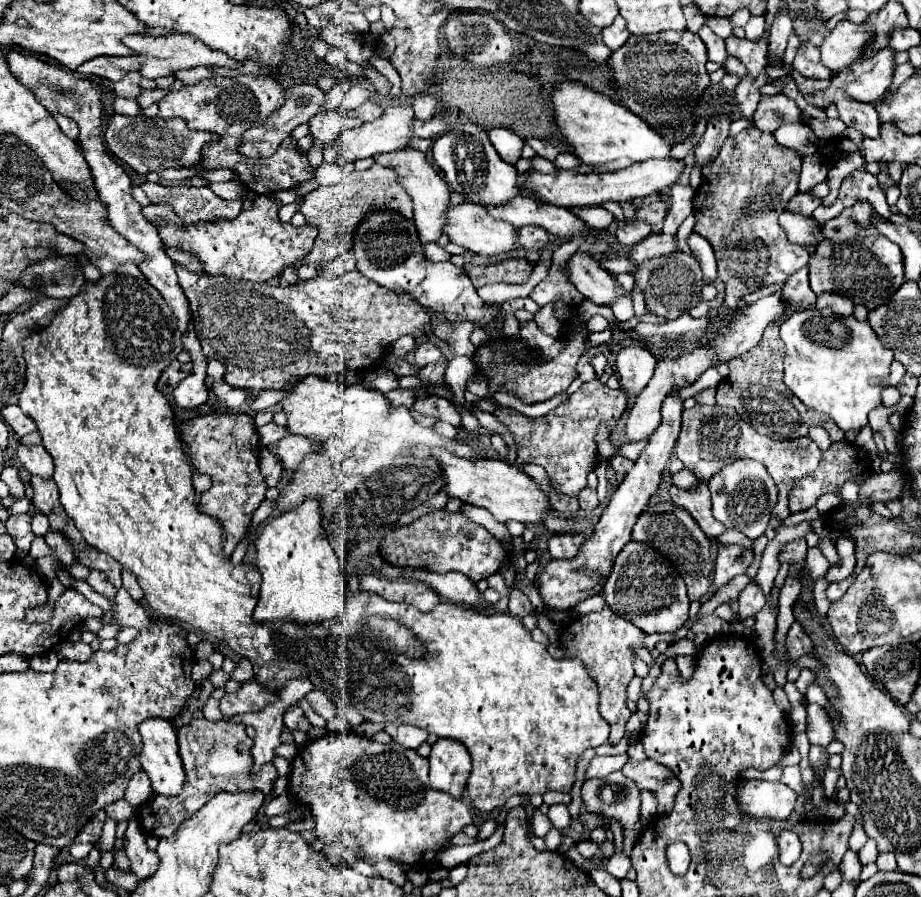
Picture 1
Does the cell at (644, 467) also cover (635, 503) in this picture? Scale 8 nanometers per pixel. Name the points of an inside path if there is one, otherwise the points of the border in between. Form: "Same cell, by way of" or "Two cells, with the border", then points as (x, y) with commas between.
Same cell, by way of (635, 486)

